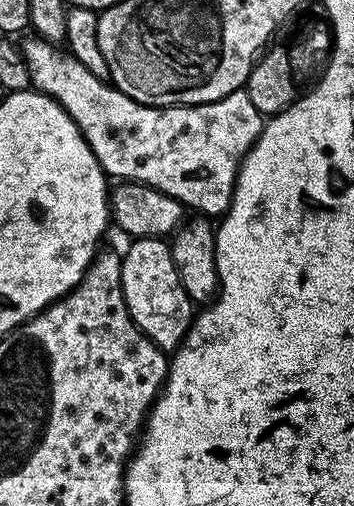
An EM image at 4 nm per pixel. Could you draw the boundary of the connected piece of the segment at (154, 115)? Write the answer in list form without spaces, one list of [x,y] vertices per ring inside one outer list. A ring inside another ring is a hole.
[[[39,37],[31,38],[23,40],[22,50],[30,69],[32,87],[58,101],[62,109],[66,109],[90,145],[94,157],[98,157],[105,175],[116,181],[145,183],[163,195],[174,197],[185,208],[192,210],[193,207],[196,210],[193,212],[204,217],[223,217],[227,213],[242,161],[258,141],[266,122],[265,116],[254,109],[247,90],[235,91],[213,103],[194,103],[186,107],[147,107],[145,103],[126,97],[126,93],[122,93],[111,82],[90,73],[82,61],[57,44],[47,43]]]

